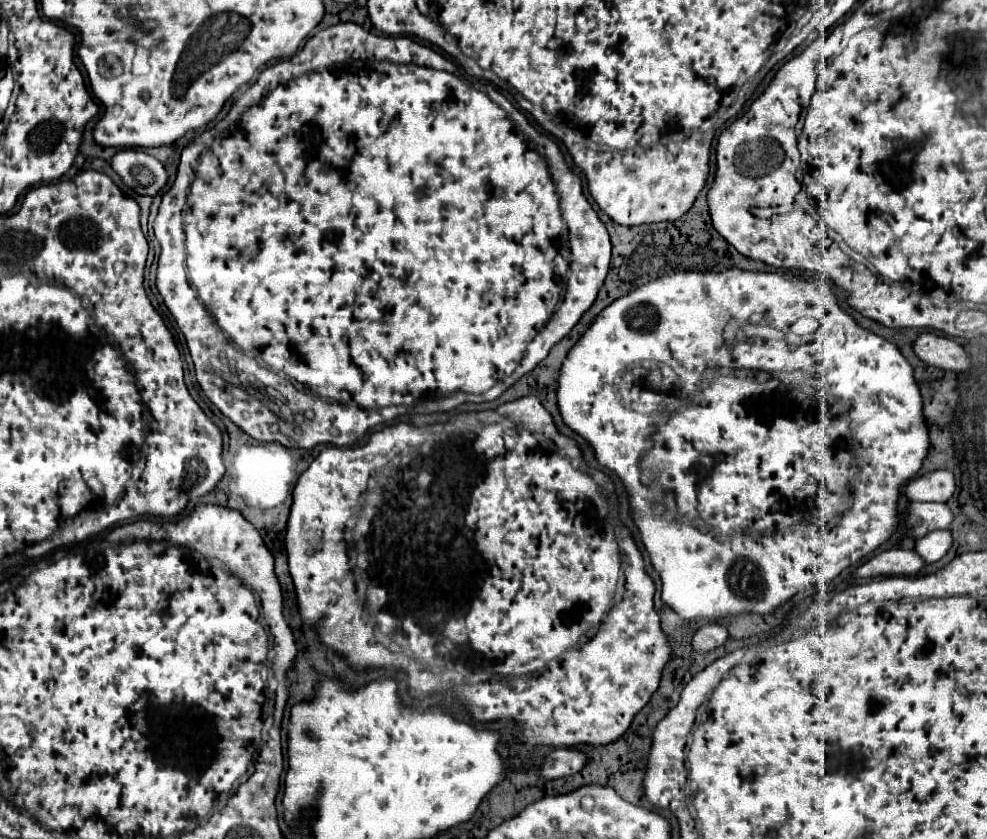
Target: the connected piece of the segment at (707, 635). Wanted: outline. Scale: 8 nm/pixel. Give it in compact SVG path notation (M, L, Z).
M708 623L702 625L696 635L692 637L692 647L698 651L710 651L720 647L728 639L728 629L722 623Z

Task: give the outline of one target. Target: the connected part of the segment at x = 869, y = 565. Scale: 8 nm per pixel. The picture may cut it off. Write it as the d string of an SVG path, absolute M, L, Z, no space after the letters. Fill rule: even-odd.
M888 549L866 563L862 563L854 573L856 577L892 577L892 575L916 575L924 567L924 561L916 555L916 551L904 549Z

